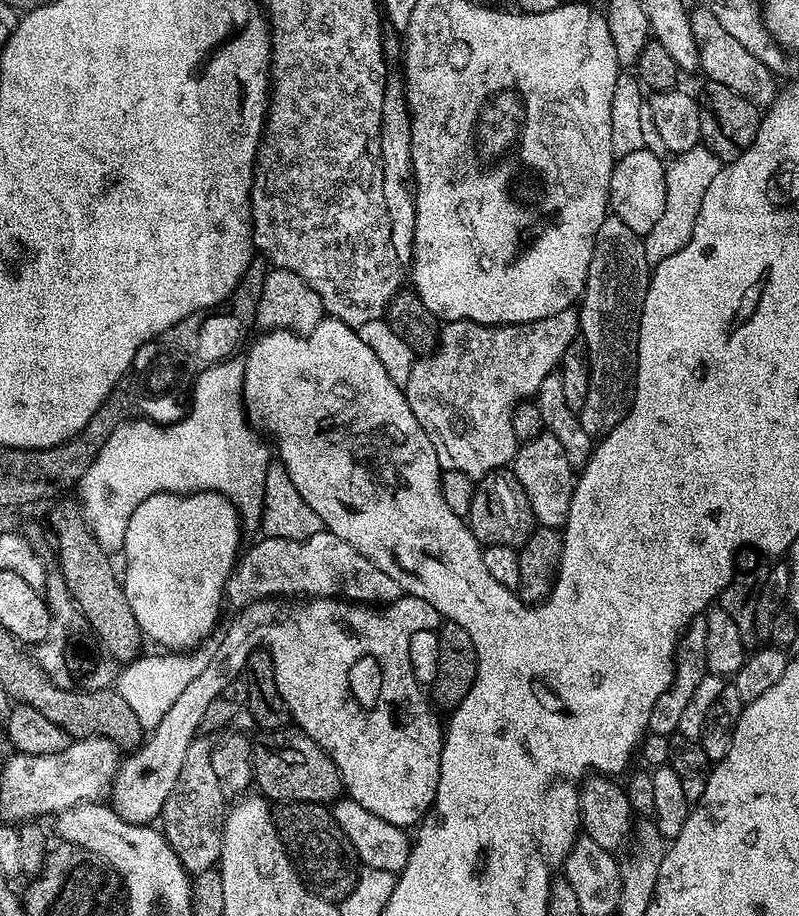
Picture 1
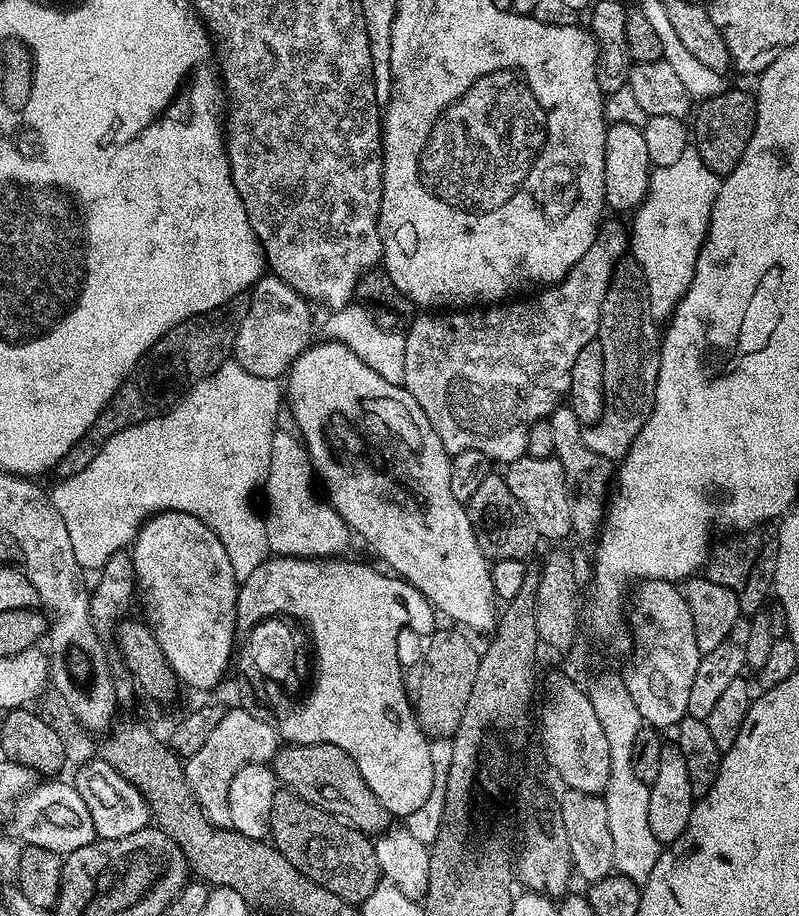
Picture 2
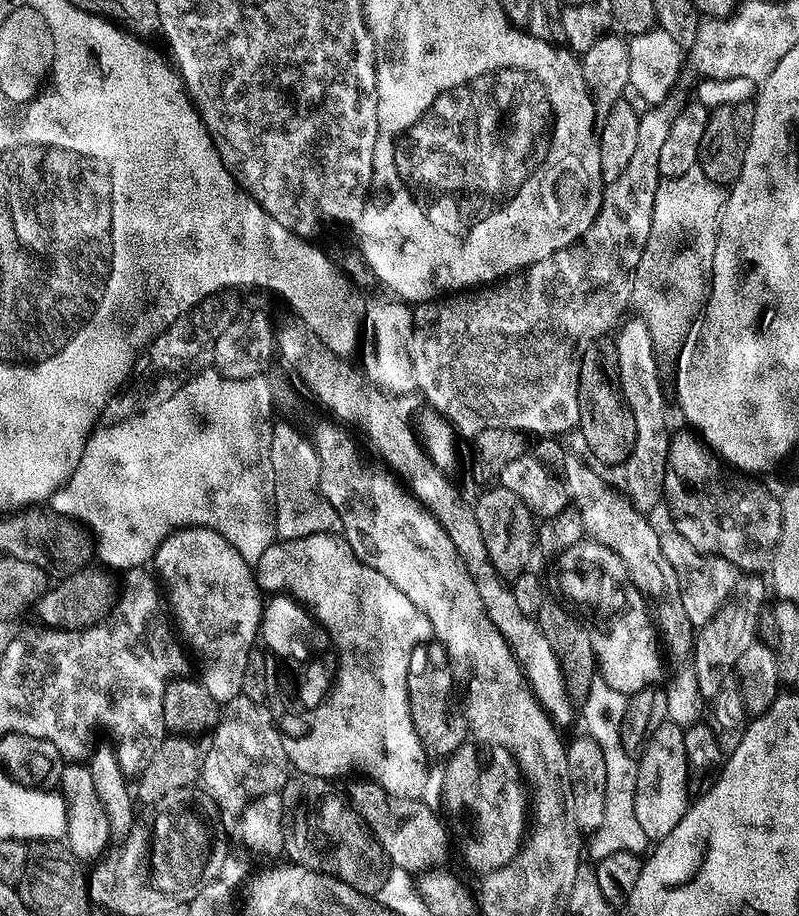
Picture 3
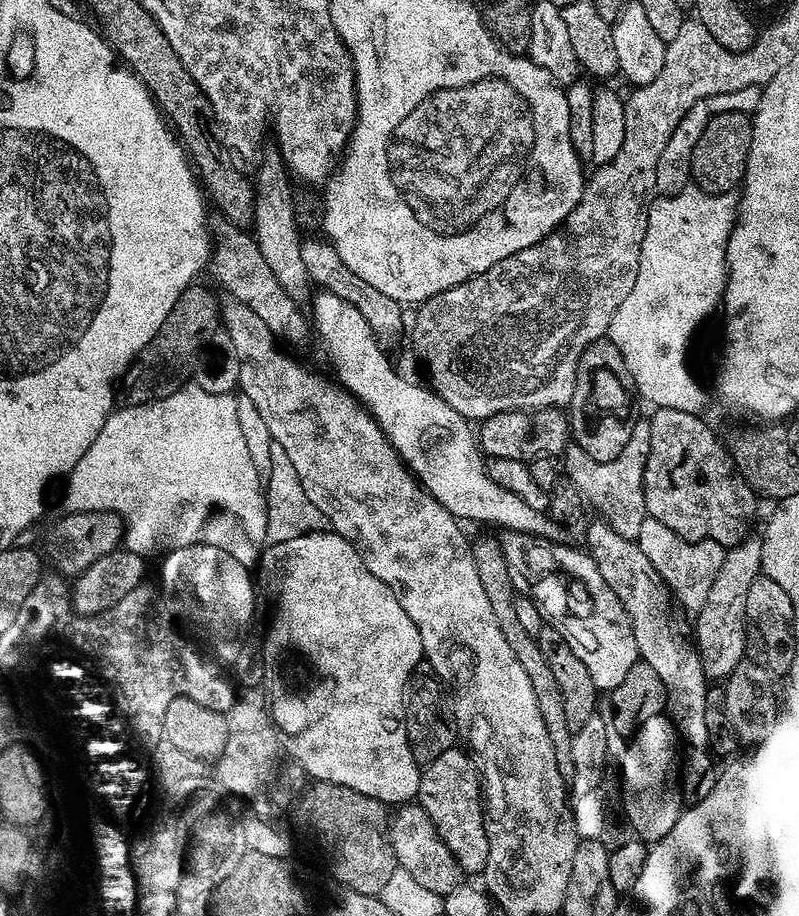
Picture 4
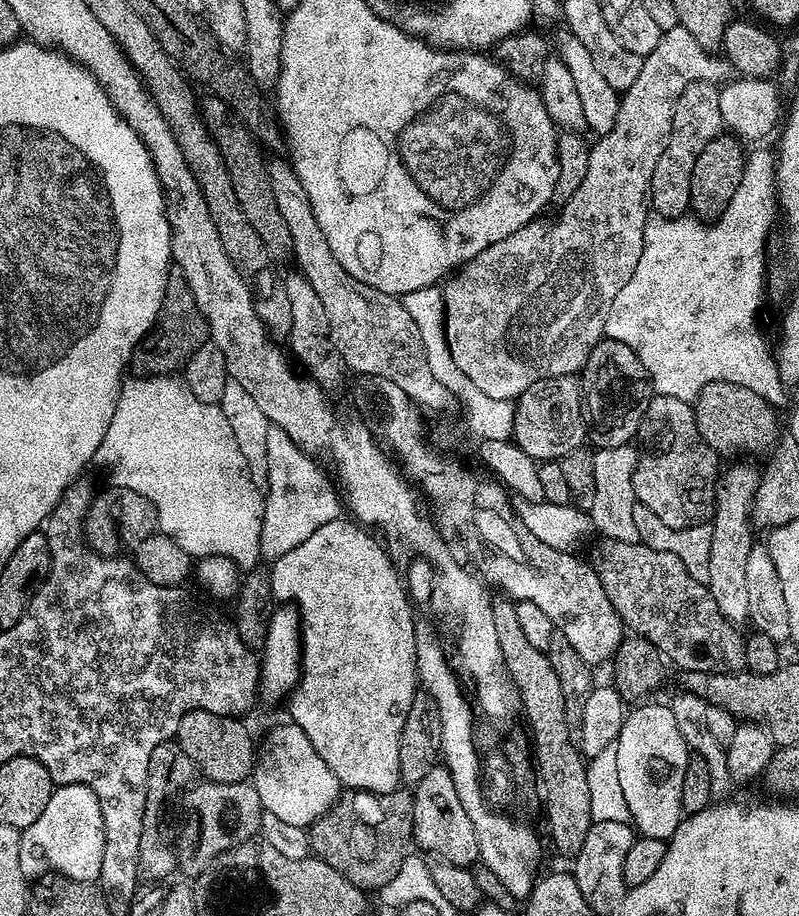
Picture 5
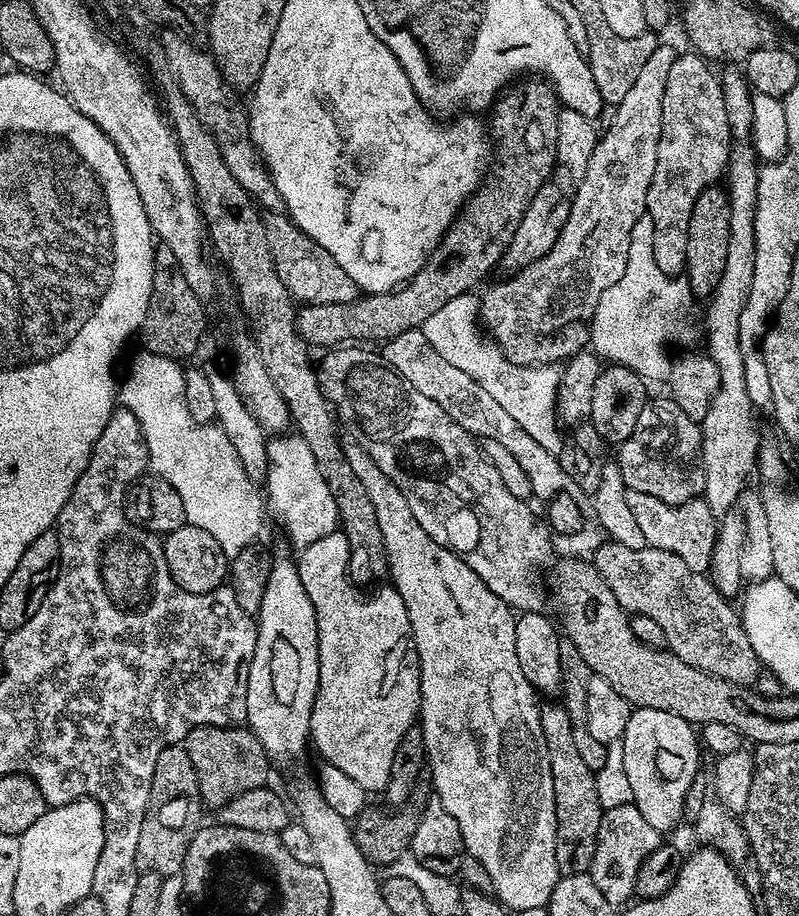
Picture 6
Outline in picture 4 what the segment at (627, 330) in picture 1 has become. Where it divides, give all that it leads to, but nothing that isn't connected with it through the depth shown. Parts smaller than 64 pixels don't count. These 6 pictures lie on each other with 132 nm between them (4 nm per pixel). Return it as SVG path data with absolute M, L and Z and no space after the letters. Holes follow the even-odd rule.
M637 419L630 442L626 442L622 454L618 454L618 458L610 458L610 462L598 462L590 458L590 454L586 454L586 450L574 442L569 443L562 453L562 468L567 479L575 482L585 501L593 504L609 526L627 540L635 540L638 529L648 515L644 497L644 467L650 454L650 430L647 419Z

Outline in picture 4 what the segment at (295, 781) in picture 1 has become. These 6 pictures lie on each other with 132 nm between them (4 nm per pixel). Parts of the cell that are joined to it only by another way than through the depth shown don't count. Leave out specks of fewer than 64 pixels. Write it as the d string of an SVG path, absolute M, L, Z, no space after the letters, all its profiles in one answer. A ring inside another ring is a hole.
M418 802L399 805L391 813L386 833L388 847L396 855L399 868L406 870L426 890L446 897L462 883L462 873L454 854L450 854L450 846L442 842L434 822L430 822L430 814Z

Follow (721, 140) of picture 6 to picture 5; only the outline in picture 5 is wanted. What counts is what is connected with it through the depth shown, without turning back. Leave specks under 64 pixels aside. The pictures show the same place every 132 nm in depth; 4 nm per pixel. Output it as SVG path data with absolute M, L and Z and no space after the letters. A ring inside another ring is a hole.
M699 80L686 90L682 90L682 98L674 106L674 122L670 130L670 142L666 142L666 150L662 150L662 158L658 158L658 166L654 166L650 208L657 216L682 216L690 208L690 174L694 174L694 162L698 154L715 136L721 135L724 128L722 110L718 110L718 94L720 88L708 80Z

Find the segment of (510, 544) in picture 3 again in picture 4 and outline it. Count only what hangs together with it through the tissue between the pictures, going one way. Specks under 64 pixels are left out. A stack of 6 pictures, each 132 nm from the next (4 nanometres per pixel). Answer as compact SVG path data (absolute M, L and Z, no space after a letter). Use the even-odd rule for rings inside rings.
M494 535L484 536L480 541L472 544L474 554L474 566L478 566L478 578L482 582L482 590L490 602L490 611L498 621L502 634L506 637L506 643L510 650L514 650L514 658L522 662L522 670L530 678L530 686L534 686L534 698L538 698L538 710L542 710L542 722L546 722L546 734L550 734L550 742L554 744L556 762L560 767L560 773L565 778L572 775L572 763L570 762L570 746L572 745L572 731L566 726L566 714L562 707L562 690L558 690L558 681L554 678L546 657L538 646L536 637L531 636L527 630L518 623L518 613L514 611L514 602L517 598L516 587L510 578L510 570L506 566L504 551L499 539Z

